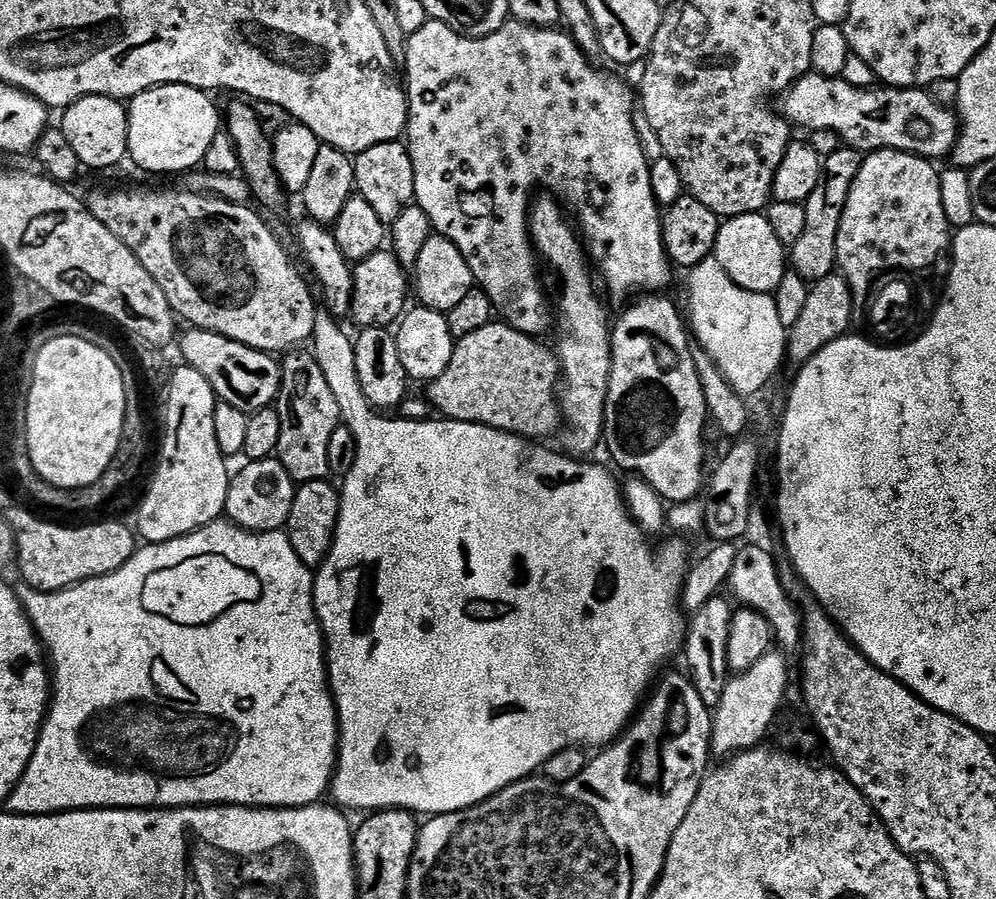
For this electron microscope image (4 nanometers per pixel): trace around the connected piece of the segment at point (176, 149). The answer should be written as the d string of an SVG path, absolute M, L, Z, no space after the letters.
M163 84L132 97L128 109L128 156L144 172L180 172L199 169L206 158L210 142L222 130L222 112L216 109L213 97L194 86Z

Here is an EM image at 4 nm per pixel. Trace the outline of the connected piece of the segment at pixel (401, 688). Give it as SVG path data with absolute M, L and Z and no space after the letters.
M327 310L317 311L314 330L310 341L310 351L322 366L322 374L326 377L326 382L330 382L330 390L334 393L334 399L338 402L338 410L343 427L354 434L354 442L358 442L358 454L354 454L354 466L342 478L342 487L340 494L340 513L336 523L336 533L332 539L332 549L328 552L328 557L324 559L323 564L315 569L312 582L312 601L316 607L316 617L320 623L320 628L324 632L324 651L326 653L326 663L328 666L328 687L332 690L332 700L336 703L336 718L340 726L340 747L336 753L336 770L332 774L332 783L330 785L330 796L333 796L335 803L341 809L357 808L360 814L368 814L373 810L383 810L385 808L402 808L406 812L421 814L439 814L442 812L461 812L467 808L473 808L475 804L488 800L494 794L498 794L506 786L510 786L519 780L525 780L526 777L539 773L543 769L546 758L554 758L558 750L566 750L583 746L588 750L600 750L612 743L639 713L654 681L665 671L664 663L672 655L679 653L684 646L684 634L686 631L686 612L682 607L682 597L684 594L684 577L690 571L688 564L688 552L684 549L683 539L668 540L661 548L656 548L652 552L652 544L649 533L643 532L632 519L628 512L628 505L624 503L624 493L622 491L621 481L615 480L606 469L600 464L584 464L583 459L573 458L563 451L551 452L548 448L539 448L539 443L531 439L515 436L509 432L503 432L497 428L491 428L485 424L471 424L470 422L458 422L447 418L427 418L425 420L403 420L394 418L387 420L387 415L377 414L374 407L362 392L358 382L358 374L355 372L355 346L353 337L347 336L339 328L337 317L333 316Z

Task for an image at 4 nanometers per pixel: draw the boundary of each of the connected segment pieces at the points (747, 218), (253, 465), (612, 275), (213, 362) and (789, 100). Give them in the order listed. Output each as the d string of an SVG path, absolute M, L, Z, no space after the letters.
M759 212L730 216L721 223L714 258L742 290L775 293L786 271L786 246L774 238L767 215Z
M279 459L254 460L243 465L240 473L231 477L224 511L227 519L247 532L278 532L287 525L290 506L297 485L281 466Z
M429 19L426 26L422 26L422 30L418 30L418 34L414 34L408 38L408 50L404 54L402 61L402 67L408 71L408 84L406 83L406 91L408 94L408 127L406 129L406 147L410 154L410 162L414 166L414 178L416 179L416 194L414 202L422 210L426 210L426 218L430 218L432 223L433 233L437 236L444 236L450 242L454 242L454 246L458 246L458 250L462 250L462 254L466 258L466 266L470 266L470 274L473 281L479 287L483 288L484 293L490 298L495 315L499 317L503 323L509 324L514 330L518 330L522 334L527 336L535 336L537 338L543 337L543 332L548 327L553 327L554 324L554 312L550 307L548 308L548 300L544 297L544 284L540 281L540 268L538 263L538 253L535 248L532 247L532 238L528 230L528 214L530 211L530 205L534 199L534 193L536 187L544 188L540 190L547 190L549 193L555 194L567 207L572 207L571 215L576 215L575 223L578 225L578 235L584 245L584 251L587 259L594 265L595 271L601 272L604 275L604 280L608 283L608 292L616 300L627 301L629 298L639 297L641 294L660 294L665 291L664 287L672 280L672 272L674 273L673 265L668 259L668 253L664 251L664 225L662 223L662 208L656 205L656 192L652 189L652 168L648 165L648 156L644 153L644 148L640 145L640 136L636 133L636 120L632 117L632 108L634 112L634 92L627 88L622 81L616 76L607 76L604 72L599 72L597 65L593 61L586 58L586 54L582 54L582 50L574 42L574 38L569 36L567 32L561 30L559 27L553 26L551 28L535 28L533 24L521 24L519 22L509 22L502 25L494 34L489 36L460 36L454 30L450 30L450 26L446 26L442 22L438 22L434 19Z
M189 327L187 331L184 337L179 337L183 363L198 370L198 374L210 382L219 403L229 404L249 414L273 407L276 395L280 393L281 366L281 361L273 353L242 346L242 342L234 342L222 334L201 328Z
M809 74L783 93L782 115L797 129L834 130L847 147L865 154L893 148L936 162L956 145L958 116L951 107L943 108L930 93L923 88L855 88L839 78Z

